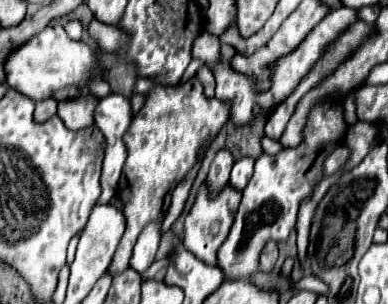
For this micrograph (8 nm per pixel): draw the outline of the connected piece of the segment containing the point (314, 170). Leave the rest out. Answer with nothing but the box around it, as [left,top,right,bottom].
[217,93,347,279]

